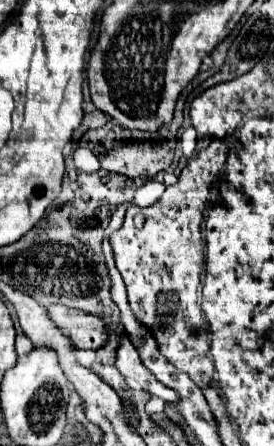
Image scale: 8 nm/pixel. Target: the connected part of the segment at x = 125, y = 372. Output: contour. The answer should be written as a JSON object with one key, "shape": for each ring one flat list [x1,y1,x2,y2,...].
{"shape":[[120,336,120,340,118,340,116,368,128,382,132,382,134,386,142,388,151,395,160,396,166,402,178,400,178,394,174,394,170,388,162,386,162,383,158,382,155,376,142,366,138,352,134,350,132,342,126,336]]}

